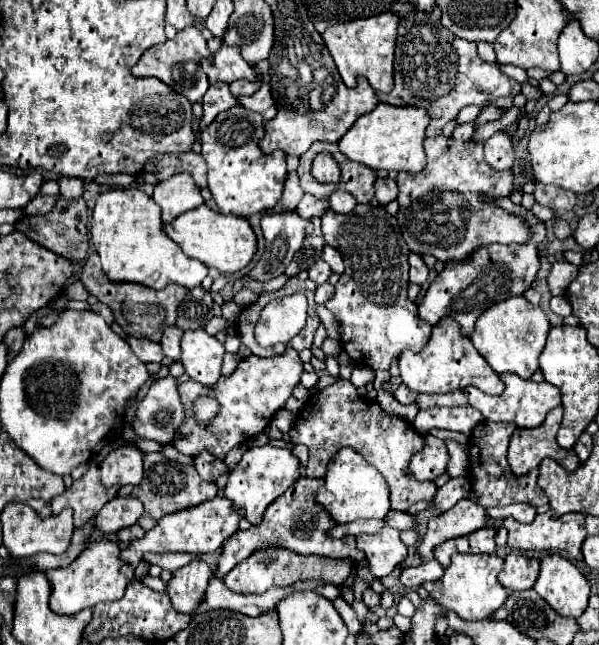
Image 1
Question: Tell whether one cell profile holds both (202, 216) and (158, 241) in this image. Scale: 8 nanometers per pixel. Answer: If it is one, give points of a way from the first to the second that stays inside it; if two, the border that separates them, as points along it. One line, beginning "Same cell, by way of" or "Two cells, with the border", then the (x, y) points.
Two cells, with the border (163, 223), (162, 230), (166, 233), (166, 236), (171, 238), (182, 249), (184, 254), (199, 260), (209, 268)

